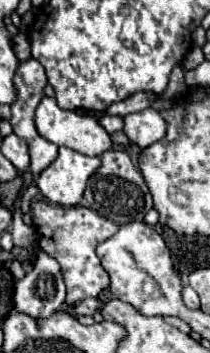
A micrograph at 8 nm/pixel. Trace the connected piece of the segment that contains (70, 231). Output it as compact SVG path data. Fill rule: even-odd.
M45 201L33 203L33 227L39 233L39 247L45 249L51 257L55 257L61 265L63 279L67 285L67 305L75 305L85 297L97 297L103 289L109 287L109 275L101 267L99 257L95 255L95 247L117 233L117 225L89 207L61 207Z

